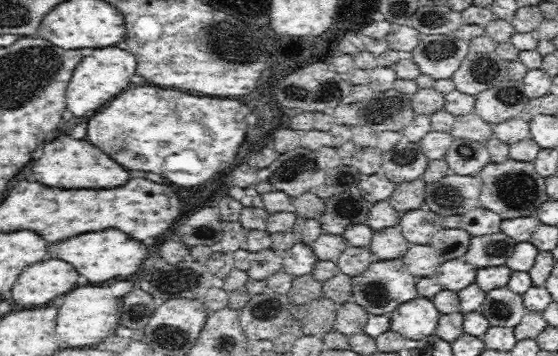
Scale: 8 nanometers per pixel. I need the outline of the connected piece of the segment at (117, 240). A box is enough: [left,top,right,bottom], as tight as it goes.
[48,229,148,283]

